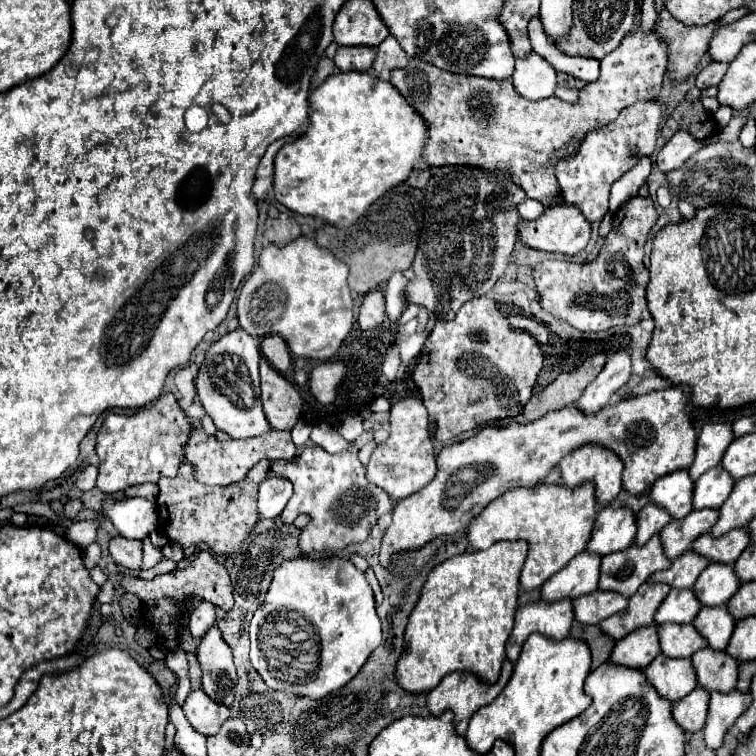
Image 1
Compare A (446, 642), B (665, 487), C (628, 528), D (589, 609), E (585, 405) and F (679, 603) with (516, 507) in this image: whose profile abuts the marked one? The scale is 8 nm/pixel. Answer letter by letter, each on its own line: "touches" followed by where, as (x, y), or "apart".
A: touches (509, 540)
B: apart
C: touches (593, 527)
D: apart
E: apart
F: apart

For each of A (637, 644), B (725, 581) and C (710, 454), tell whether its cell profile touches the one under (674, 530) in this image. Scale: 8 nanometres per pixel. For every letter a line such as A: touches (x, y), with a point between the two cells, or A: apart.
A: apart
B: apart
C: apart

